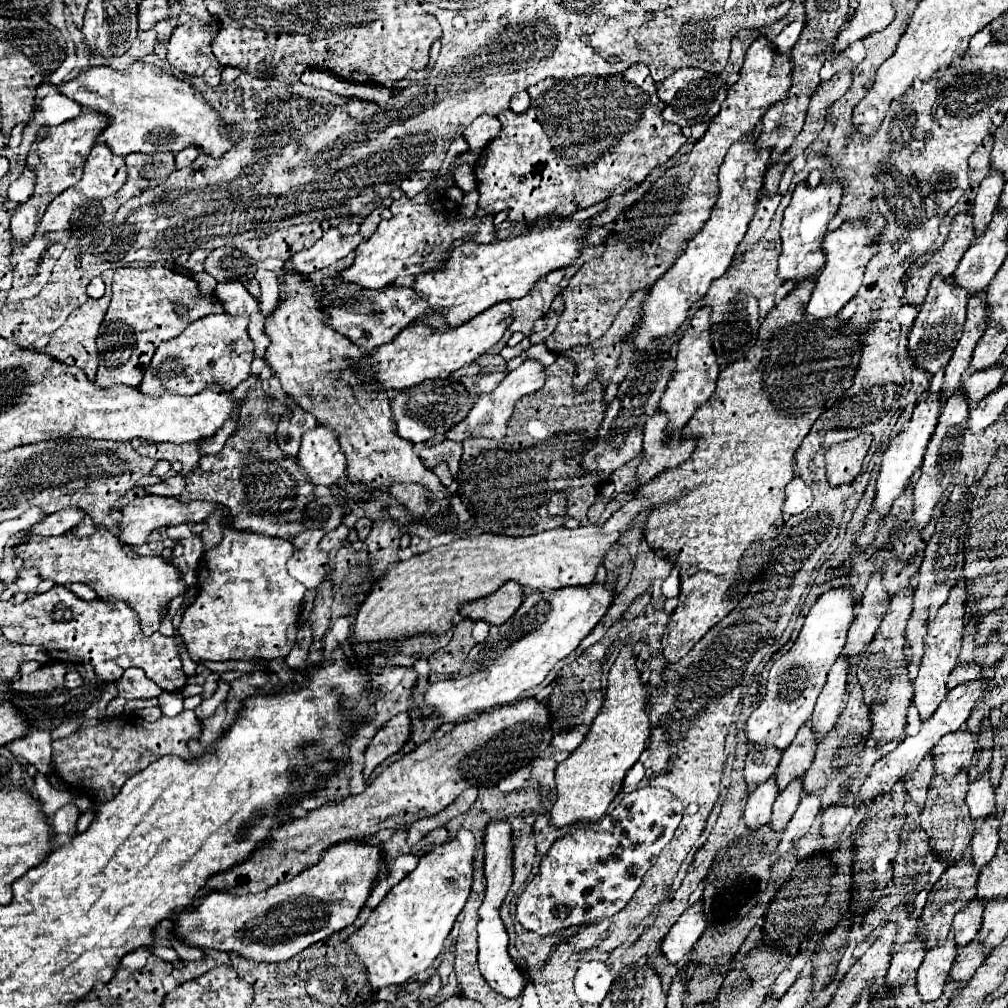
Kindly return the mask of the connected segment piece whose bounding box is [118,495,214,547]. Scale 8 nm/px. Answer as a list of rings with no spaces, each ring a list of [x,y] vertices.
[[[146,495],[142,499],[136,499],[132,503],[128,503],[122,509],[122,519],[118,521],[118,539],[124,545],[142,545],[146,543],[148,535],[154,529],[166,527],[166,525],[178,525],[178,523],[200,523],[206,515],[210,515],[214,511],[212,503],[202,503],[202,501],[192,501],[192,503],[180,503],[176,497],[158,497],[158,495]]]

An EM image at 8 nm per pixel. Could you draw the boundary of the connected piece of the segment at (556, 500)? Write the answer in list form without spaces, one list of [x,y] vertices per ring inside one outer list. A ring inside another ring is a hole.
[[[560,491],[556,493],[548,503],[548,515],[550,517],[562,517],[566,515],[566,495]]]

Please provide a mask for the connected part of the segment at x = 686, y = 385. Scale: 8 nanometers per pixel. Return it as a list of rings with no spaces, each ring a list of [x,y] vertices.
[[[702,307],[694,313],[694,317],[688,323],[688,331],[684,331],[680,345],[678,345],[678,355],[676,355],[676,373],[668,383],[668,389],[662,395],[660,401],[660,409],[666,411],[668,415],[668,433],[676,435],[676,431],[680,431],[688,419],[696,413],[698,407],[702,407],[702,403],[706,403],[712,395],[712,391],[716,389],[716,379],[720,373],[718,361],[716,361],[716,353],[712,351],[712,341],[710,341],[710,307]]]

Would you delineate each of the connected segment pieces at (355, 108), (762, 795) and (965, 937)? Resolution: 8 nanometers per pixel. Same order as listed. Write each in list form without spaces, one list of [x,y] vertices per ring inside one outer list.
[[[360,99],[350,101],[350,103],[346,105],[346,109],[348,109],[348,113],[350,113],[352,117],[356,117],[356,119],[362,119],[362,117],[368,117],[368,115],[376,115],[376,113],[380,113],[380,109],[378,109],[374,103],[364,105]]]
[[[772,775],[768,781],[760,783],[748,797],[746,813],[744,813],[744,823],[750,829],[758,829],[770,821],[772,815],[772,803],[778,795],[776,787],[776,775]]]
[[[972,899],[962,911],[958,911],[958,915],[954,917],[954,925],[952,925],[958,947],[964,947],[978,935],[982,913],[984,913],[984,901],[980,899]]]

